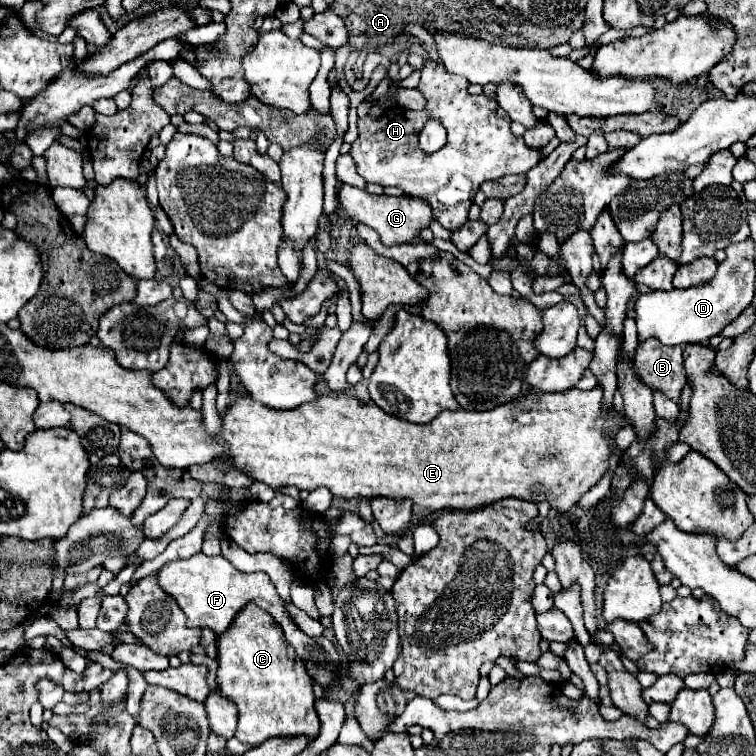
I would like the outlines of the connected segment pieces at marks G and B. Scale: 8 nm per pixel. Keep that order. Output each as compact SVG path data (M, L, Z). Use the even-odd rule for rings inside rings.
M342 185L338 191L338 201L342 207L342 213L338 217L346 217L352 223L364 223L378 231L380 241L384 245L398 245L398 243L410 243L420 229L428 227L432 217L430 205L422 203L420 199L410 197L388 197L388 195L370 195L368 191L362 191L352 185Z
M648 339L638 345L634 357L634 367L638 367L642 381L652 389L660 389L676 403L686 385L682 351L682 347L662 347L660 343L654 343L654 339Z

